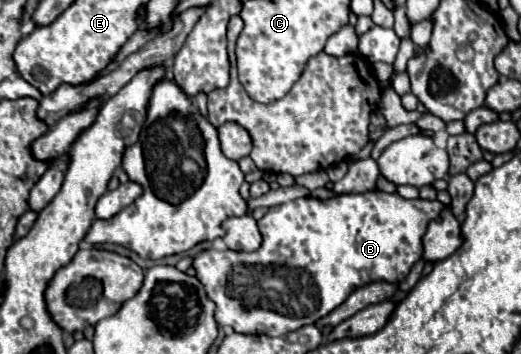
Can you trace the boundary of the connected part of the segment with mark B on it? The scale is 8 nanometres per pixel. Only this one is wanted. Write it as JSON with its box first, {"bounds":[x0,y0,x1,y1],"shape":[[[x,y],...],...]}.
{"bounds":[194,191,442,337],"shape":[[[368,191],[360,195],[336,195],[326,201],[314,197],[302,197],[268,209],[260,219],[262,245],[258,251],[216,251],[206,249],[194,257],[198,281],[206,287],[206,295],[216,303],[216,323],[220,327],[232,327],[236,333],[264,333],[270,337],[296,331],[304,325],[314,325],[330,311],[334,311],[346,297],[372,281],[400,283],[406,279],[410,267],[422,255],[422,235],[432,219],[442,211],[440,201],[402,199],[398,193]]]}

